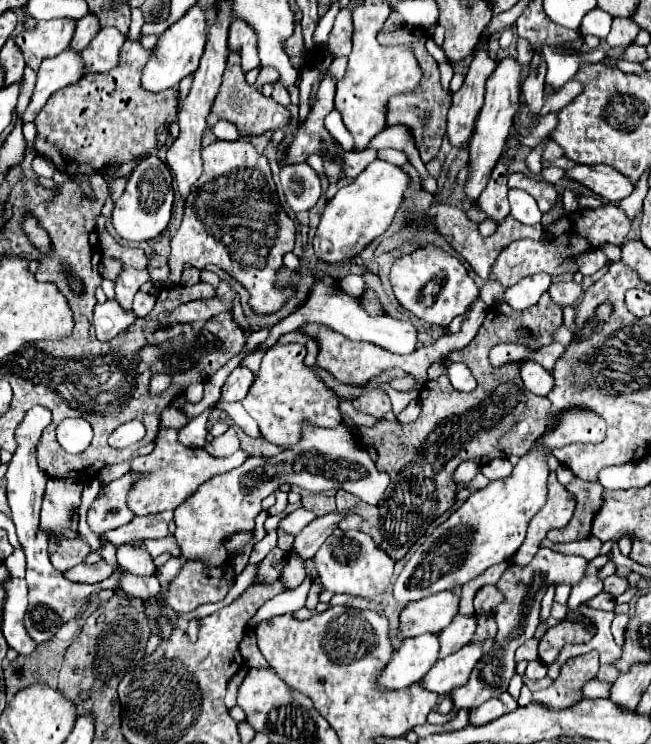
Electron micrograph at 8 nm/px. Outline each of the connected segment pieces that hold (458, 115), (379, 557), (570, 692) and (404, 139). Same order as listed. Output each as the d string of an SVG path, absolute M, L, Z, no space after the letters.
M488 40L476 50L476 56L468 68L462 88L452 96L452 108L448 112L446 136L454 148L470 142L476 116L484 104L484 86L496 62L488 56Z
M336 528L316 552L314 568L326 590L334 594L352 594L366 598L382 594L386 590L394 572L394 562L374 546L374 540L368 534L358 530L342 532L340 528Z
M588 652L568 660L560 669L560 676L546 690L534 692L534 702L552 710L574 706L582 700L582 686L598 674L598 652Z
M395 125L385 128L371 140L367 148L375 150L394 148L403 151L418 171L422 187L432 194L436 193L437 181L429 175L425 164L421 161L410 130L406 126Z

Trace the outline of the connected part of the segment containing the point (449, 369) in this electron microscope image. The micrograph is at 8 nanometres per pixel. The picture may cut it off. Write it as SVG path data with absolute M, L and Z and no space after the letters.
M458 362L458 364L450 364L450 366L444 366L444 364L434 364L434 378L442 376L442 374L448 374L448 378L452 380L452 386L456 390L462 390L462 392L472 392L476 388L476 380L474 376L470 374L468 366Z

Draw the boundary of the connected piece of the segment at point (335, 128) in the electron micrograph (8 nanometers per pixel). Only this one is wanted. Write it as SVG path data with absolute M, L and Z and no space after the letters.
M334 109L330 112L324 120L325 128L330 132L331 137L337 141L344 150L356 150L356 144L350 136L350 132L342 121L340 113Z

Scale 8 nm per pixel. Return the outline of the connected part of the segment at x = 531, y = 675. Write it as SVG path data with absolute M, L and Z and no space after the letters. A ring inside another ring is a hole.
M540 660L530 661L525 671L525 675L531 680L538 680L547 675L547 664L542 664Z

